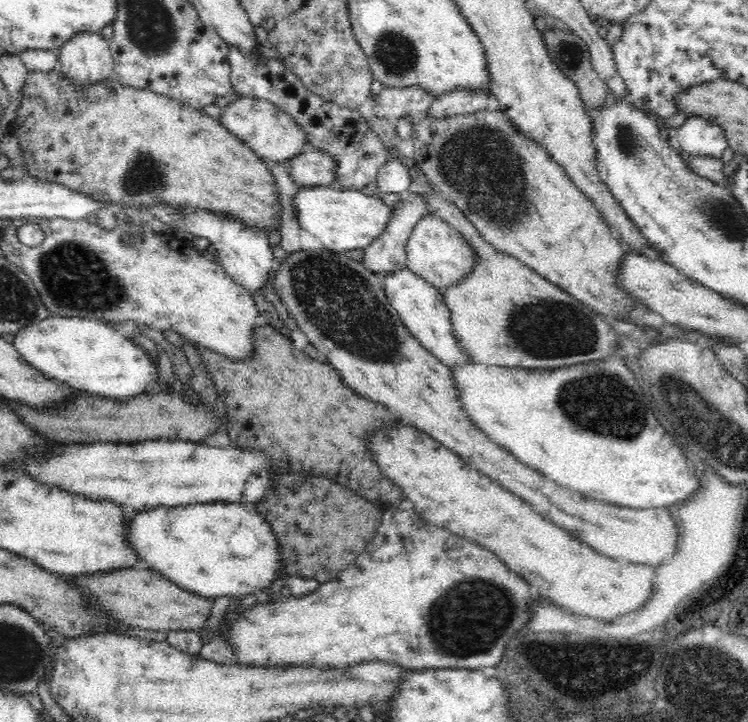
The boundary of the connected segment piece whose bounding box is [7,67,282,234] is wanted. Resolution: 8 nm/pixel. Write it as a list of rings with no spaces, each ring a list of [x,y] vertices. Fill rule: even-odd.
[[[59,67],[48,73],[30,71],[22,91],[24,98],[7,133],[18,137],[26,172],[36,179],[64,185],[98,202],[131,205],[131,211],[153,203],[186,204],[237,218],[266,234],[280,228],[282,205],[271,164],[204,111],[157,92],[129,87],[115,76],[94,84],[73,84]]]

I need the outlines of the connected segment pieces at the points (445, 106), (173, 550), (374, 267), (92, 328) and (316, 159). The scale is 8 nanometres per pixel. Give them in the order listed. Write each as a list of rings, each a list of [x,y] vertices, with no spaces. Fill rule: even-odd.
[[[452,90],[436,97],[426,113],[434,118],[472,114],[486,108],[489,96],[490,92],[485,90]]]
[[[208,502],[176,507],[154,507],[148,510],[133,510],[126,518],[129,544],[138,551],[144,566],[160,572],[176,585],[208,598],[244,598],[258,594],[273,586],[275,579],[282,578],[282,551],[274,531],[249,505],[234,502]]]
[[[410,191],[402,194],[402,200],[392,209],[392,216],[390,216],[388,226],[384,228],[384,232],[364,249],[364,265],[367,265],[372,273],[388,275],[407,268],[406,244],[416,223],[428,213],[428,208],[424,196]]]
[[[49,316],[20,330],[13,345],[24,360],[42,371],[45,377],[68,383],[91,395],[121,399],[158,389],[158,363],[152,363],[150,355],[118,332],[115,324],[80,317]]]
[[[306,149],[287,162],[289,175],[299,187],[336,185],[336,163],[327,152]]]

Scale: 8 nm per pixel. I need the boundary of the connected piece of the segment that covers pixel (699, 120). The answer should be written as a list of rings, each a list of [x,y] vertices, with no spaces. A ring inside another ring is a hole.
[[[700,116],[688,117],[677,131],[674,142],[686,155],[708,155],[720,159],[729,146],[724,129]]]

